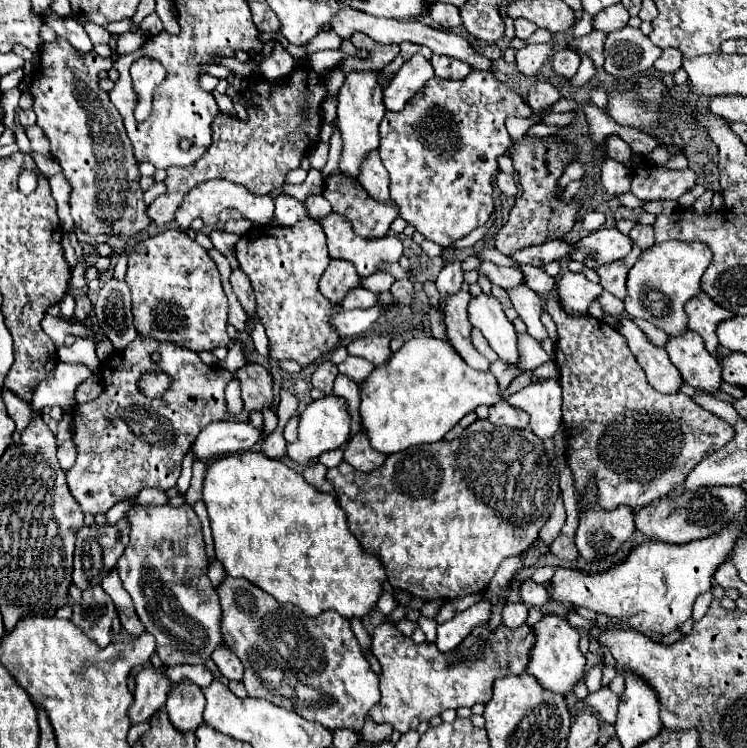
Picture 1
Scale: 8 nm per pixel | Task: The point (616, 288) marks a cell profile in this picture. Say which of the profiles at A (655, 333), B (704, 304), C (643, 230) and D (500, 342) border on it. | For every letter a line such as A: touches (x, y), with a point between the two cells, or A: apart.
A: apart
B: apart
C: touches (637, 246)
D: apart

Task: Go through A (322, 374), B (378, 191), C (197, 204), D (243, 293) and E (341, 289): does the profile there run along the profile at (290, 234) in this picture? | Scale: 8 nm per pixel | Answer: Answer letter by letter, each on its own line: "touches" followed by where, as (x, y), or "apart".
A: touches (320, 360)
B: apart
C: touches (261, 224)
D: touches (252, 289)
E: touches (325, 295)

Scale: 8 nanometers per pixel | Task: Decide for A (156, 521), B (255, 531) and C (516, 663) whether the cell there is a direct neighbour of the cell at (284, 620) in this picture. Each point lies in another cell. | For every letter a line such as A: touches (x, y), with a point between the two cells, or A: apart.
A: touches (220, 616)
B: touches (288, 602)
C: touches (379, 697)

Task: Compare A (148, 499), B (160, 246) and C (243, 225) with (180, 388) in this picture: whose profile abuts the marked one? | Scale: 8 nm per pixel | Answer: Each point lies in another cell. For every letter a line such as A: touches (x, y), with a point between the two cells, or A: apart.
A: touches (147, 488)
B: touches (169, 342)
C: apart

